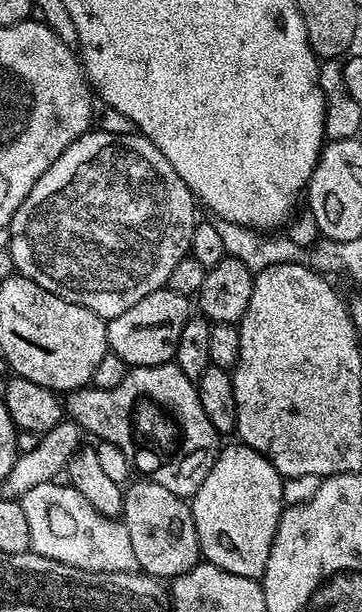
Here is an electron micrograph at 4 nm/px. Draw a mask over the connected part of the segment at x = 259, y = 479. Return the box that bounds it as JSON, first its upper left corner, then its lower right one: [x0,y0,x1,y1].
[190,445,284,579]

